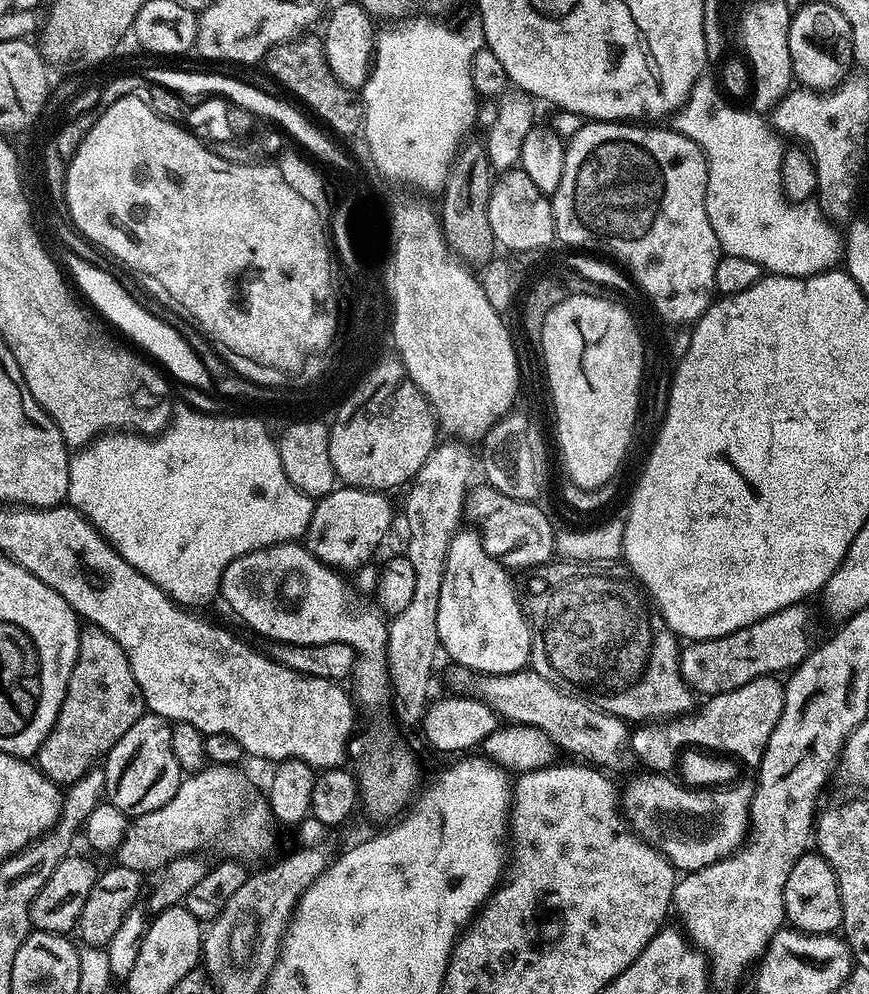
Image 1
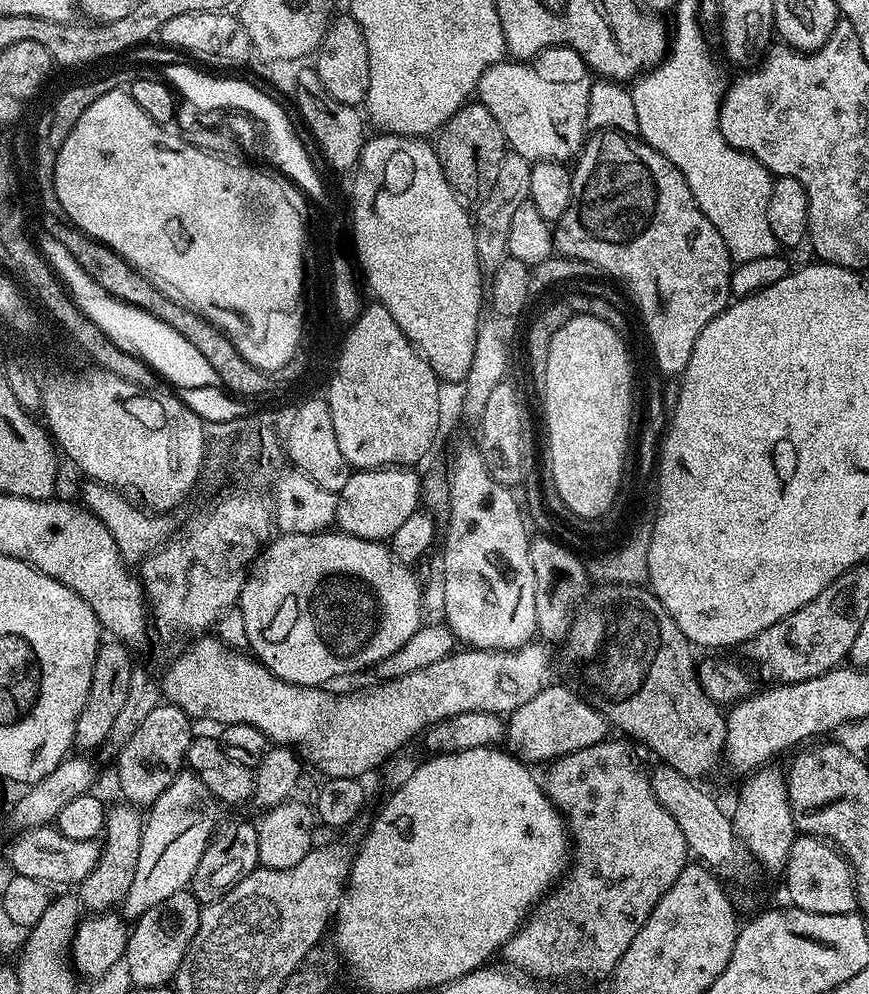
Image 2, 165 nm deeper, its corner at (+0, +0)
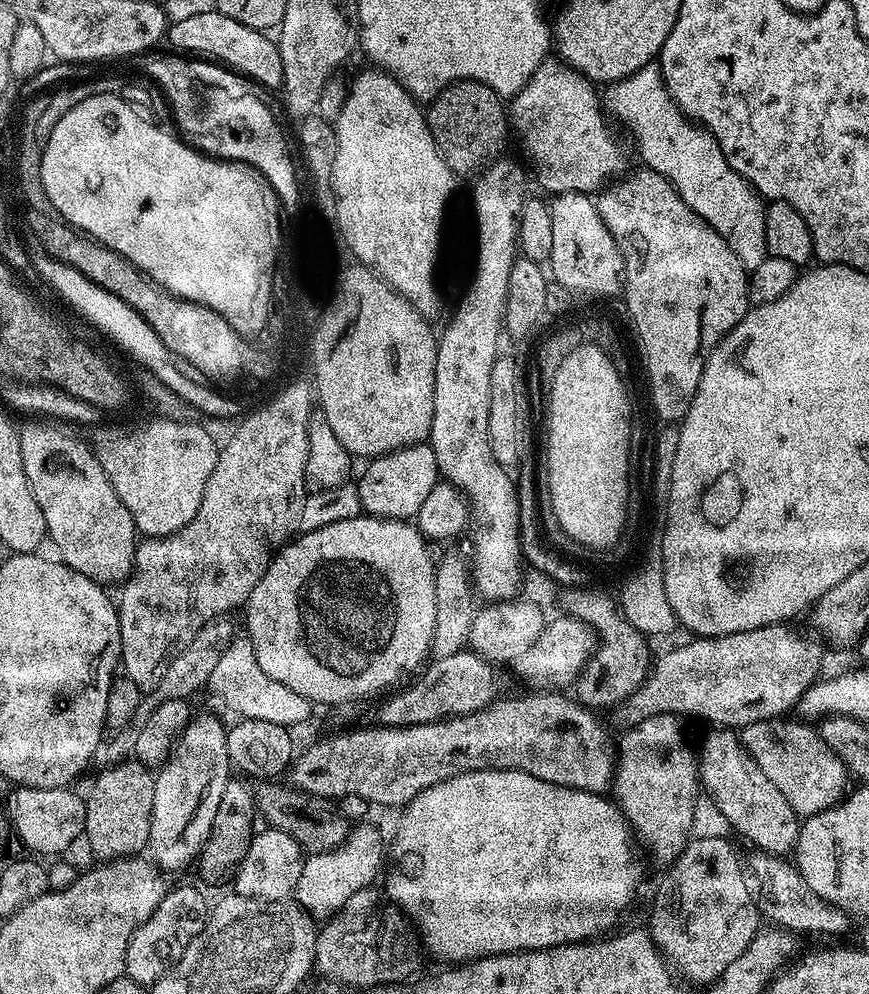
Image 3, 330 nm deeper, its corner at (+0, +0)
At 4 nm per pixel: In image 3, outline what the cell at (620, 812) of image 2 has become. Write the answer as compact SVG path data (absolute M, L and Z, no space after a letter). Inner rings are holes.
M658 714L627 729L615 757L610 796L634 837L658 863L670 866L688 845L688 827L696 820L696 795L701 795L698 756L684 741L681 721L672 714Z

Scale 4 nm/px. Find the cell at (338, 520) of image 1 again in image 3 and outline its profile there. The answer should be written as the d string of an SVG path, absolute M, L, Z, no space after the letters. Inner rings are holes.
M431 443L411 444L385 456L375 457L356 484L361 509L381 520L411 521L422 510L422 501L438 482L438 469Z

